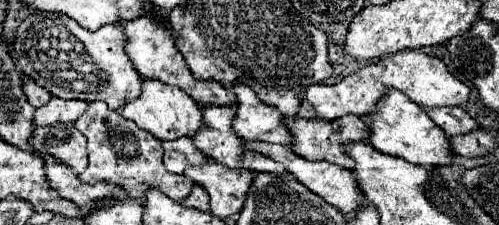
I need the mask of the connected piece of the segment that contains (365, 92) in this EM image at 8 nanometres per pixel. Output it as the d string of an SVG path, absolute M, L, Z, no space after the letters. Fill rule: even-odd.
M400 50L392 56L382 58L376 64L368 64L366 68L350 74L334 86L310 86L306 98L322 120L332 122L346 114L368 116L368 112L372 112L374 106L382 100L382 96L392 88L404 92L414 104L420 104L424 108L454 108L466 104L470 98L470 88L458 78L454 78L442 60L422 54L418 50Z

